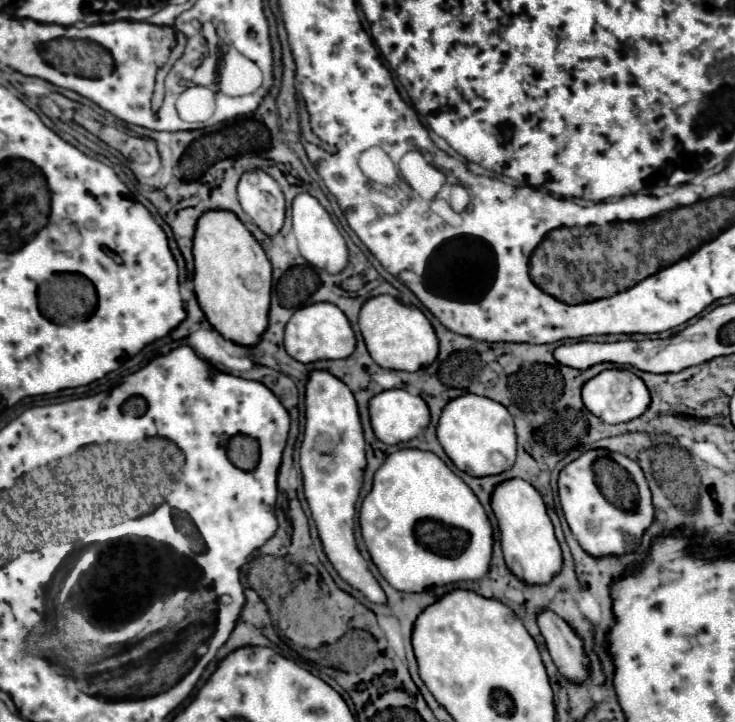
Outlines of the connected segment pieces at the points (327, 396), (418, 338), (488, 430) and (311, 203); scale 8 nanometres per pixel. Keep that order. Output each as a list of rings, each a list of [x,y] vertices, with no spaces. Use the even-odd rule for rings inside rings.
[[[314,371],[306,383],[306,429],[300,449],[300,465],[304,475],[304,495],[312,509],[326,557],[348,585],[360,591],[368,601],[386,605],[386,593],[370,573],[354,539],[356,501],[366,469],[366,443],[360,413],[352,391],[328,371]]]
[[[378,295],[362,305],[360,331],[370,357],[384,369],[418,371],[422,367],[430,367],[436,361],[438,339],[434,327],[418,307],[402,305],[392,295]]]
[[[462,395],[460,399],[452,399],[452,403],[448,403],[448,407],[442,411],[436,433],[452,463],[472,477],[504,473],[512,469],[516,461],[516,431],[512,415],[508,415],[504,405],[492,399],[478,395]]]
[[[300,193],[292,203],[292,233],[298,241],[300,255],[308,259],[308,263],[312,263],[314,267],[336,275],[348,265],[348,247],[344,237],[330,219],[328,211],[310,193]]]

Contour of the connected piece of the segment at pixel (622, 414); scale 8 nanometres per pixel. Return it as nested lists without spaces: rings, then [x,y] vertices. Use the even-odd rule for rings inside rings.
[[[608,369],[602,371],[600,375],[592,377],[584,389],[582,389],[582,399],[588,411],[592,411],[596,417],[600,417],[604,423],[628,423],[636,417],[640,417],[648,405],[650,405],[650,393],[644,381],[634,375],[628,369]]]

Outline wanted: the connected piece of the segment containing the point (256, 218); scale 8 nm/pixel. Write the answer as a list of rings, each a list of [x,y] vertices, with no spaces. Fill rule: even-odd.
[[[248,171],[238,183],[238,199],[244,213],[264,231],[276,235],[284,225],[286,203],[280,185],[264,171]]]

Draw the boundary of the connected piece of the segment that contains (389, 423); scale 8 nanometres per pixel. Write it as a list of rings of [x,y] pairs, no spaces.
[[[388,389],[370,399],[370,421],[376,437],[382,443],[398,445],[416,439],[430,423],[430,409],[420,395],[412,395],[406,389]]]

